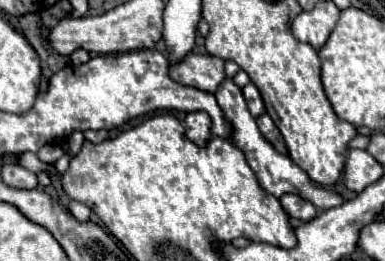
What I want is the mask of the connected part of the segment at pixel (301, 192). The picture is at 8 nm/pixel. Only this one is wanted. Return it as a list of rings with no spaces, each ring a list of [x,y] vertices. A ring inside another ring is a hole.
[[[225,79],[225,81],[223,81],[223,85],[221,85],[219,91],[215,93],[215,97],[217,97],[217,103],[219,103],[219,107],[221,107],[221,111],[223,111],[225,119],[227,119],[227,123],[229,123],[229,127],[231,127],[229,139],[245,153],[245,159],[247,159],[249,167],[253,169],[253,173],[257,175],[257,181],[261,183],[261,189],[263,189],[263,191],[269,191],[269,193],[275,195],[275,197],[281,197],[281,195],[285,195],[285,193],[295,193],[295,195],[299,195],[299,197],[311,201],[311,203],[313,203],[315,207],[319,207],[319,209],[331,209],[331,207],[337,207],[337,205],[343,203],[343,197],[341,197],[339,193],[327,191],[327,189],[323,189],[323,187],[319,187],[319,185],[311,185],[311,179],[307,177],[307,173],[305,173],[301,167],[297,167],[297,165],[289,159],[289,155],[279,153],[279,151],[261,135],[261,131],[259,131],[259,127],[257,127],[253,115],[251,115],[249,109],[247,109],[247,103],[245,103],[245,99],[243,99],[241,89],[239,89],[231,79]]]

